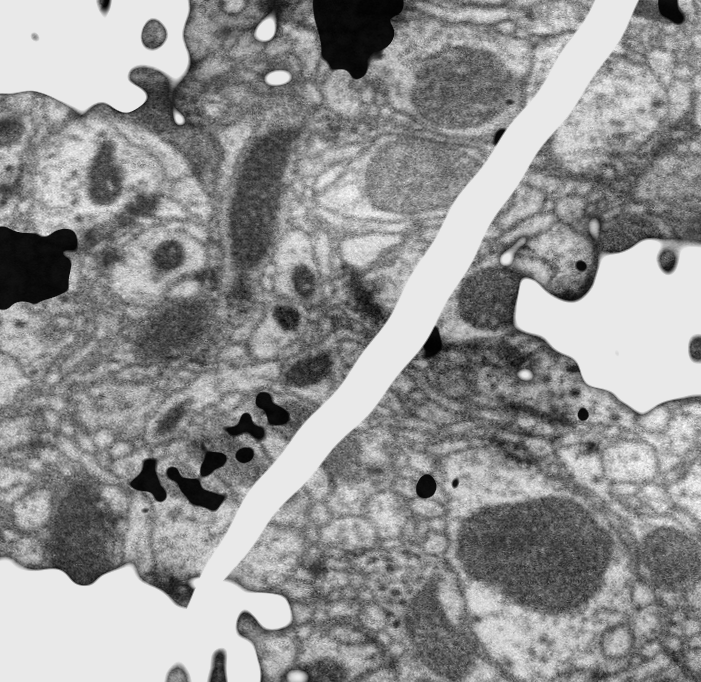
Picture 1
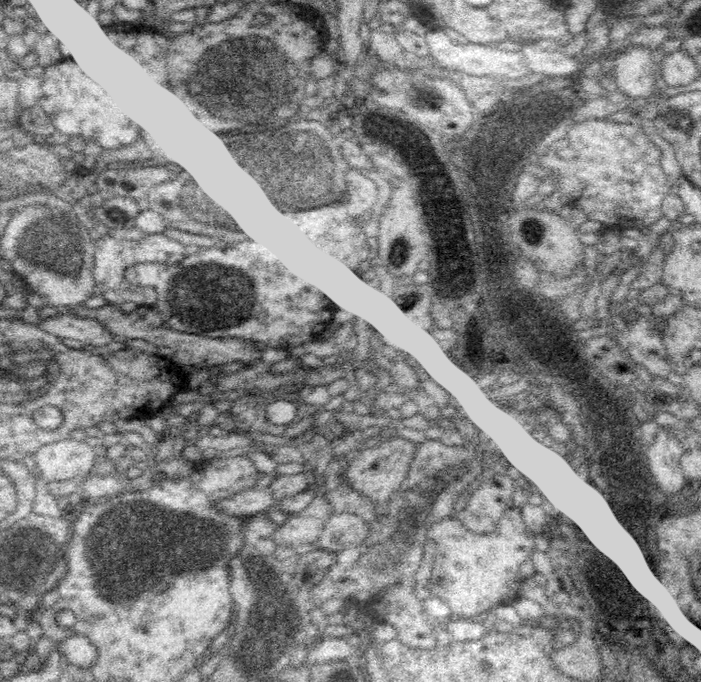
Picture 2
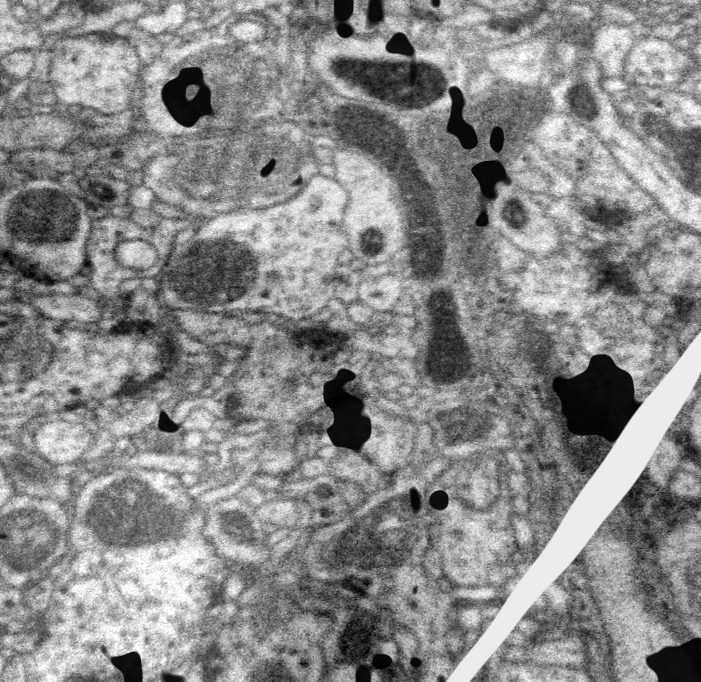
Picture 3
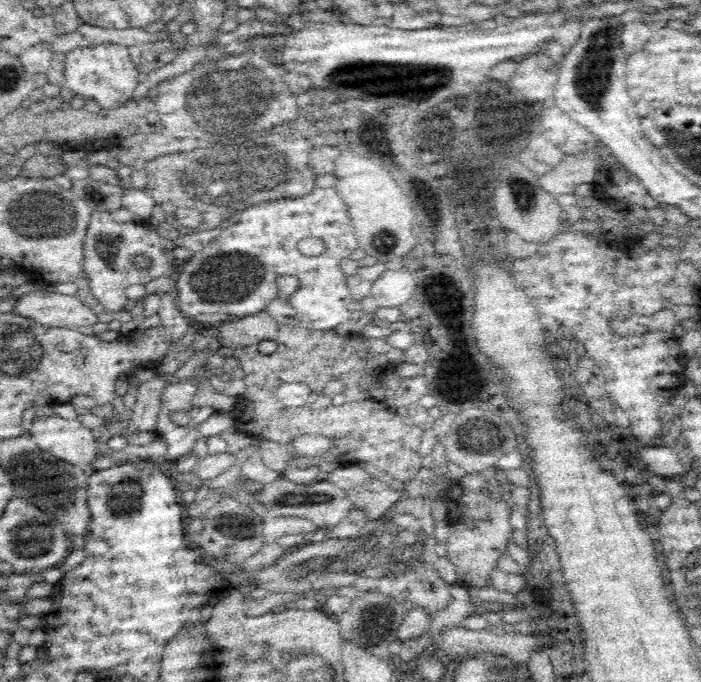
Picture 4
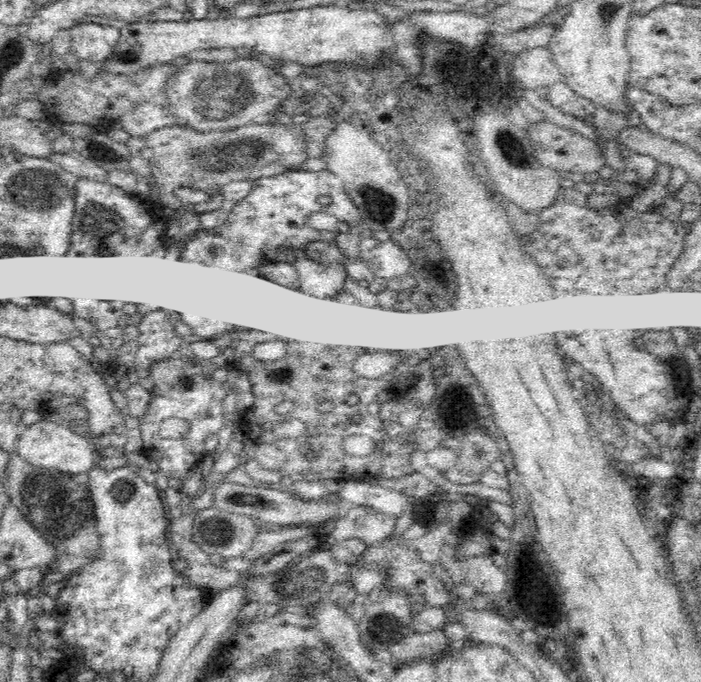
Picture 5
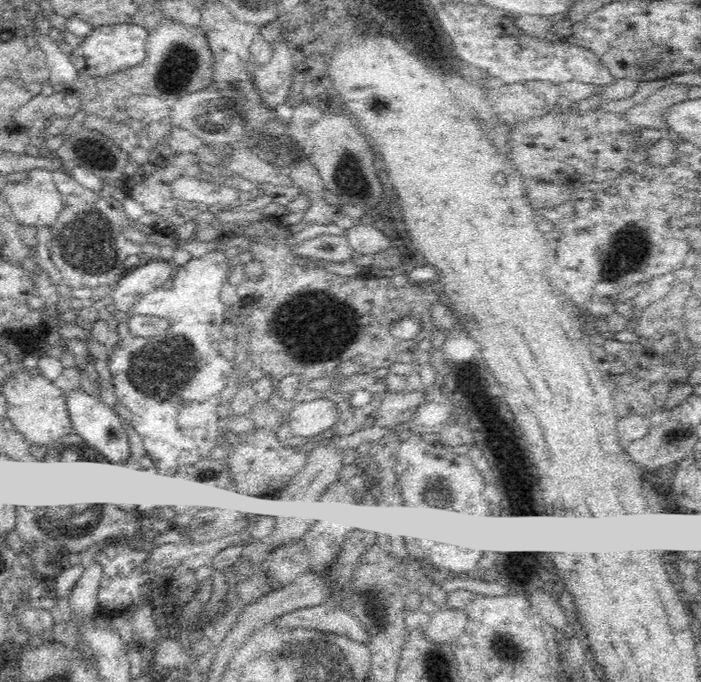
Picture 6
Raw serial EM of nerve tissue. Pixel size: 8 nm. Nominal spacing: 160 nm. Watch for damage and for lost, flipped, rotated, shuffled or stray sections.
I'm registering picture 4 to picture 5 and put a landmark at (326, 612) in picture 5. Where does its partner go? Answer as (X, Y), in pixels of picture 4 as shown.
(326, 600)

